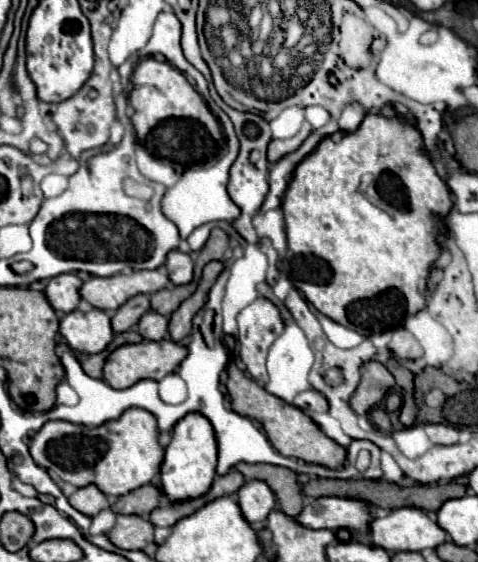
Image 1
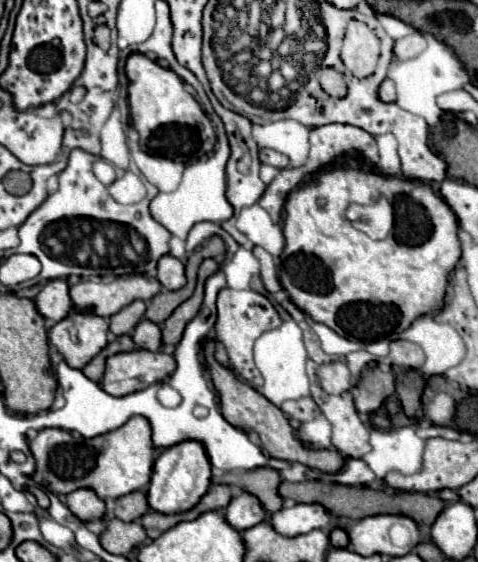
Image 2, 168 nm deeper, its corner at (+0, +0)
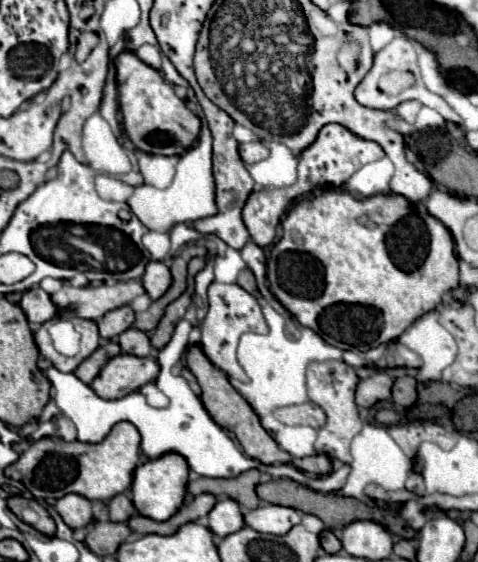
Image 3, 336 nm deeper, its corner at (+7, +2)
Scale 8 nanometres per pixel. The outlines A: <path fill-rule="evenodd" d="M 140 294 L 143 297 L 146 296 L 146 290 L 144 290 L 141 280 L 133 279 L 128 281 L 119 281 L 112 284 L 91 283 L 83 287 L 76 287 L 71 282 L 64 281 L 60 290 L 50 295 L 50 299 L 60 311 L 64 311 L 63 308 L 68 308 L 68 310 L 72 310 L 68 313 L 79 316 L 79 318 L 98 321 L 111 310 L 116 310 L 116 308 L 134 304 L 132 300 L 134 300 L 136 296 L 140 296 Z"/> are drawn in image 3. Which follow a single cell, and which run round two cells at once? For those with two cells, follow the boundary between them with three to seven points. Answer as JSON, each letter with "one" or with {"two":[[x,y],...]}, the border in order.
{"A":"one"}

